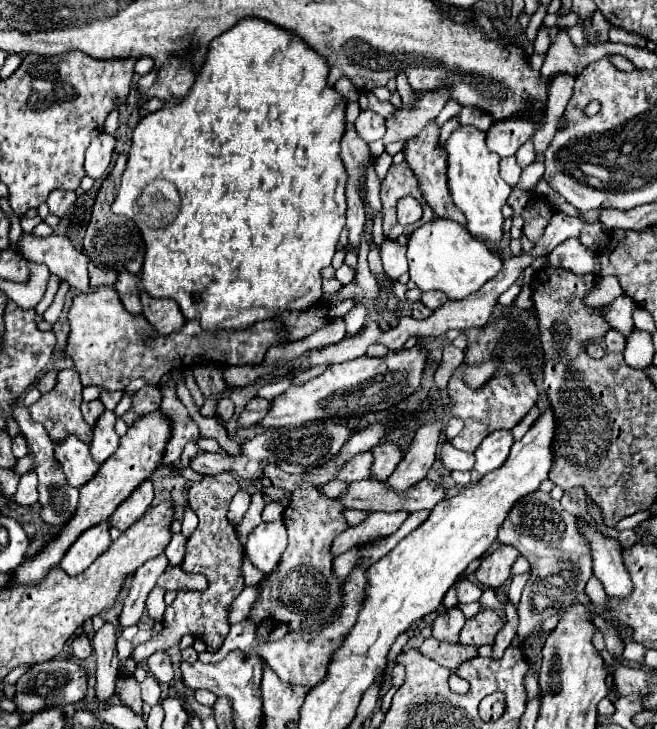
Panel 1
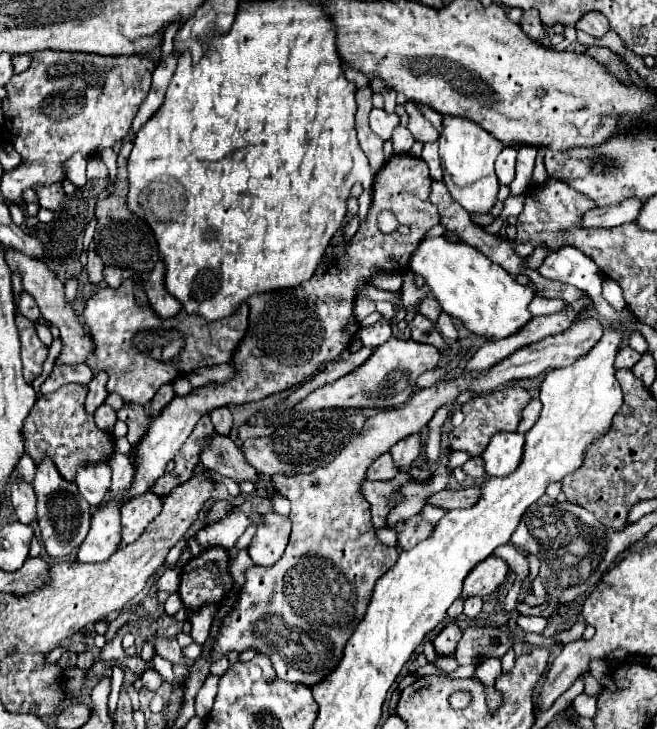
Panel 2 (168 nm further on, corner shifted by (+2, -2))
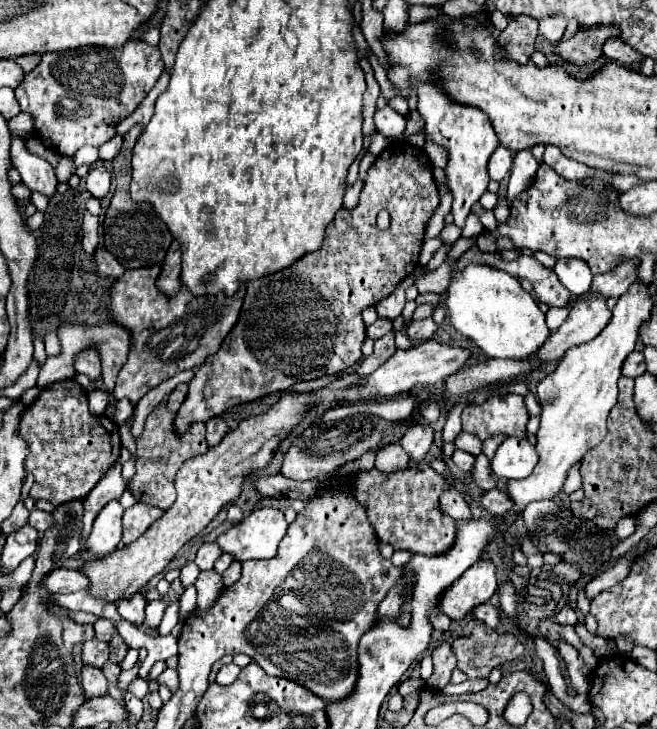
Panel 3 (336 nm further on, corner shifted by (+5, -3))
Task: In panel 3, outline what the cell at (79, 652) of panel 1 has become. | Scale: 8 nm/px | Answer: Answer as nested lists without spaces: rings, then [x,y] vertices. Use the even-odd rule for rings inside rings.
[[[83,665],[83,669],[81,669],[81,685],[83,685],[87,697],[97,697],[97,695],[107,693],[105,675],[103,675],[101,669],[97,669],[93,665]]]

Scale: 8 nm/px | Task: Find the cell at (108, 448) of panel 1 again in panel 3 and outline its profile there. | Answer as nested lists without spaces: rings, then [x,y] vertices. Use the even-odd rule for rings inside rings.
[[[103,391],[89,393],[89,407],[91,407],[93,415],[103,415],[103,411],[107,407],[107,395]]]

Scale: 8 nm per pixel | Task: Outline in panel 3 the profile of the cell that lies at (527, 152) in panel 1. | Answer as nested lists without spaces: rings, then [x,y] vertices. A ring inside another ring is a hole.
[[[529,149],[515,153],[513,169],[511,169],[511,175],[509,175],[509,185],[507,185],[507,203],[509,203],[509,207],[511,207],[511,199],[515,199],[515,195],[525,191],[533,183],[537,167],[539,165],[533,159]]]

